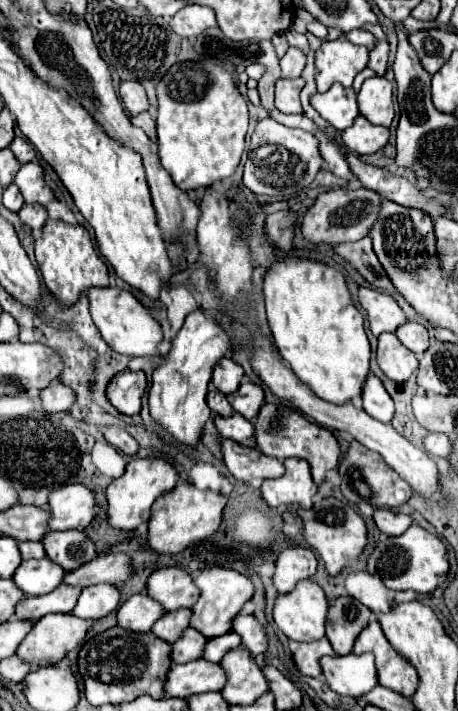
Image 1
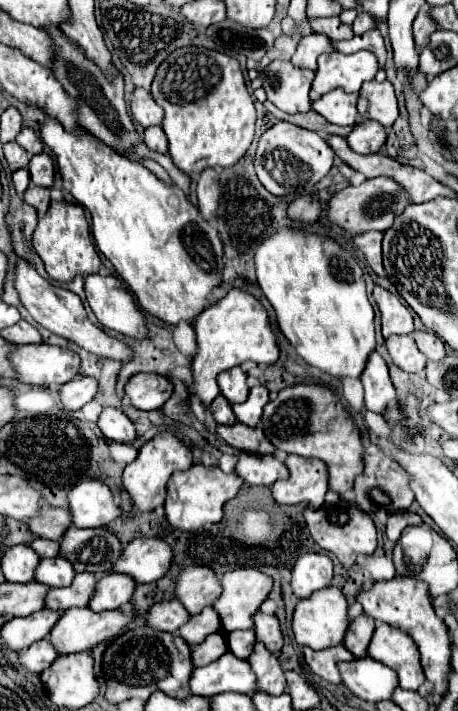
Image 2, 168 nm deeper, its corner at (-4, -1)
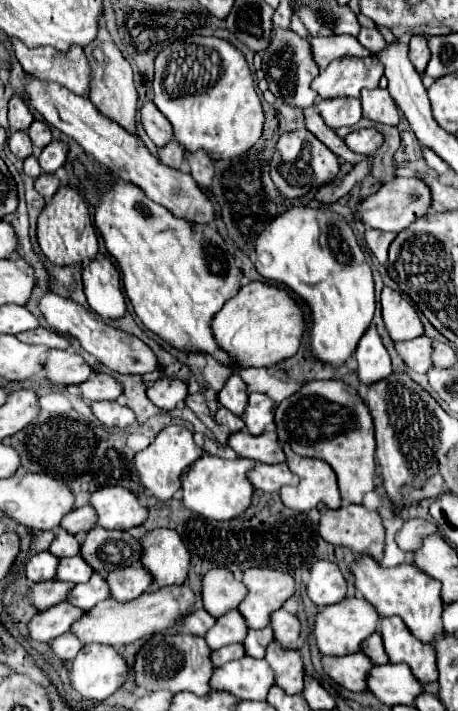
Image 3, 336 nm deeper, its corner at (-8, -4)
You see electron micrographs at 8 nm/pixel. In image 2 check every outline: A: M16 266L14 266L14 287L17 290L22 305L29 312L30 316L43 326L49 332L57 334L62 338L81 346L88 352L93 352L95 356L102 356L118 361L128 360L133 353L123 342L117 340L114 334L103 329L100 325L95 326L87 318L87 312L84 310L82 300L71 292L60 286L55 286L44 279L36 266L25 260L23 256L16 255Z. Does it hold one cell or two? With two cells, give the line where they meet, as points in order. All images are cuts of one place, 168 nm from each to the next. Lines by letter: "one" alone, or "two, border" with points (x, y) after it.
A: one

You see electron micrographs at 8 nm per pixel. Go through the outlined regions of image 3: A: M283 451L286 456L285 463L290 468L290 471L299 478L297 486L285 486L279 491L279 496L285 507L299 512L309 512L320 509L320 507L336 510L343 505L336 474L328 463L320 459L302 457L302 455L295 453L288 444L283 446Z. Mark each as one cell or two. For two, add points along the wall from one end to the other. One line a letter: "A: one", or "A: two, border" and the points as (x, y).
A: one

